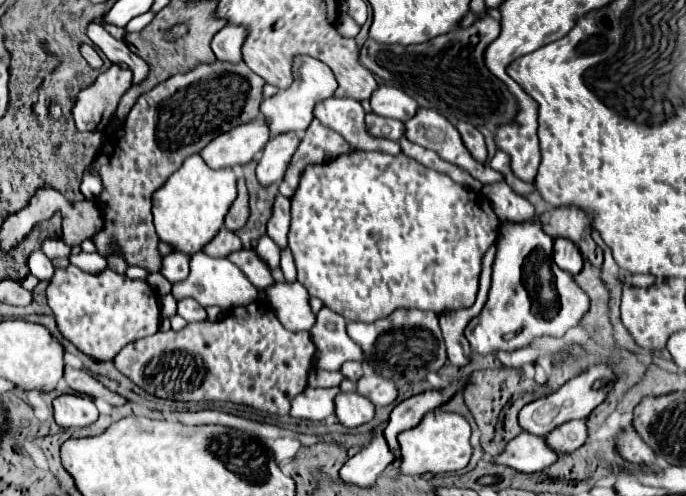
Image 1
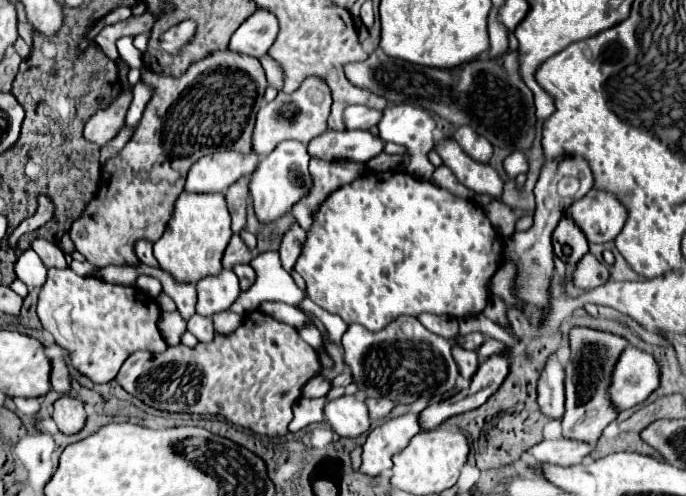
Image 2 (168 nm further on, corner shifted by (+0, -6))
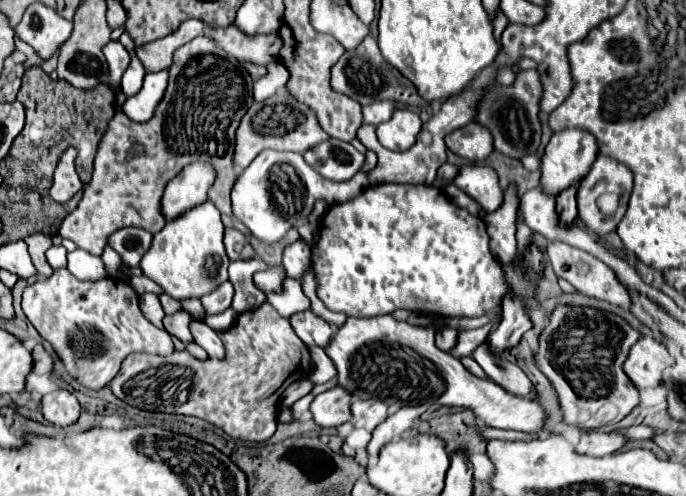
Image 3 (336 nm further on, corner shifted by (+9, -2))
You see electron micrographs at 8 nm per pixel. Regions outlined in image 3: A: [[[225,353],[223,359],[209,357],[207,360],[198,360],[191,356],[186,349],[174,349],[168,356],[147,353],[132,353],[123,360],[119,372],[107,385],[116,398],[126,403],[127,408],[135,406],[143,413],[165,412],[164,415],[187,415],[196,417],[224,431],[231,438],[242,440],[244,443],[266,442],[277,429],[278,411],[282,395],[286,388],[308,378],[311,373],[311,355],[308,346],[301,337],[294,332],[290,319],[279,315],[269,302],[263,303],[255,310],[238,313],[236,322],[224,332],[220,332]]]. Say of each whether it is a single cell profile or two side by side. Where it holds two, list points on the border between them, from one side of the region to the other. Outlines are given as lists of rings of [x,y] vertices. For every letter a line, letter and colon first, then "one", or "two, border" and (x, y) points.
A: one

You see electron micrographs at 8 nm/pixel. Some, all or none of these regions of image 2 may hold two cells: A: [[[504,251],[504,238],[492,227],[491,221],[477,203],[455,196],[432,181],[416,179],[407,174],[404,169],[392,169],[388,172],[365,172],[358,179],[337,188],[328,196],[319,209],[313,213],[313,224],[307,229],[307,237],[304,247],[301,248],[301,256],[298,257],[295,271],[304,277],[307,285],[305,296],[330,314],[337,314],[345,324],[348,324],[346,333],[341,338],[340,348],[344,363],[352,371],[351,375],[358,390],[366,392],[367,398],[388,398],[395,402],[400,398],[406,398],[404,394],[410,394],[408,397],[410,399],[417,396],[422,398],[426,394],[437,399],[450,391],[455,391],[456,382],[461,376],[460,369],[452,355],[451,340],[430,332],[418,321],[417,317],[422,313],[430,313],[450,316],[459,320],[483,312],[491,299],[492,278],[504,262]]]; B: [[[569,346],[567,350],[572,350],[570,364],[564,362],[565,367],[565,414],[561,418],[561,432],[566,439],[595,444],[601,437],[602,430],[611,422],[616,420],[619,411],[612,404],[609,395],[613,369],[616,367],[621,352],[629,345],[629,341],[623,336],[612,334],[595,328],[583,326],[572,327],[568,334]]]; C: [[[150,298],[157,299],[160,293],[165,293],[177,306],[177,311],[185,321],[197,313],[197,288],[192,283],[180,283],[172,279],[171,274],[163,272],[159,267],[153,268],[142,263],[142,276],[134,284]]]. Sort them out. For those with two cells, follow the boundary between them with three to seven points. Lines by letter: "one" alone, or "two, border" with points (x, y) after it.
A: two, border (416, 317), (399, 315), (378, 330), (368, 330), (356, 322), (348, 325)
B: one
C: two, border (142, 274), (153, 275), (161, 284), (163, 291)

